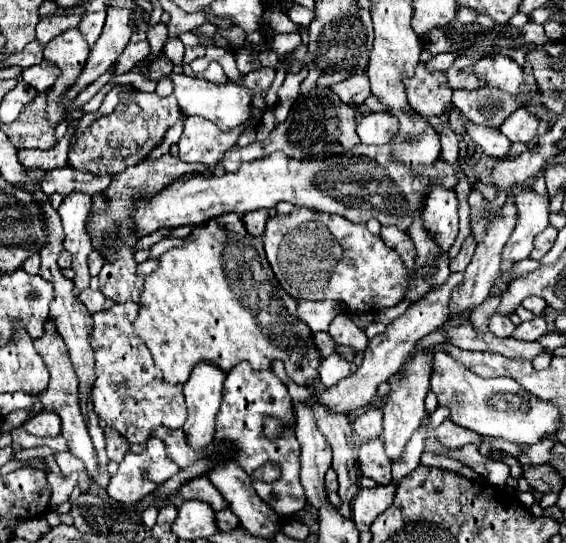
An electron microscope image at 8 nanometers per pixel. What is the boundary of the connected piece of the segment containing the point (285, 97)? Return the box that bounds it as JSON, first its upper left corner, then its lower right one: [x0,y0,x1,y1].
[275,68,307,122]

